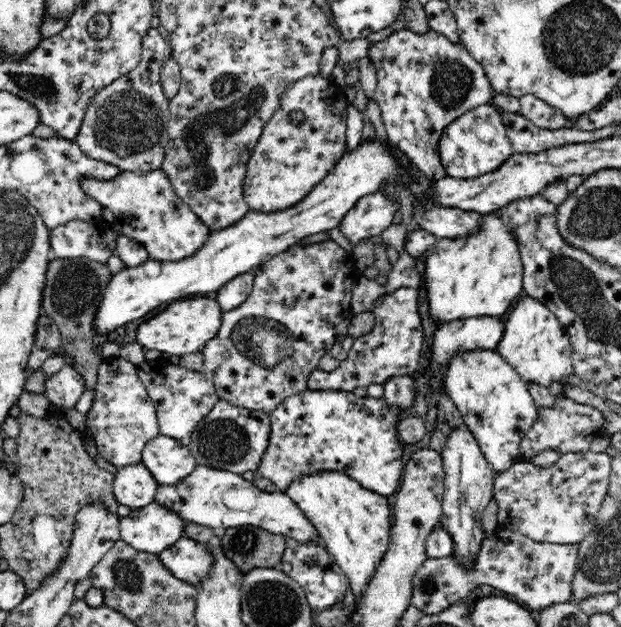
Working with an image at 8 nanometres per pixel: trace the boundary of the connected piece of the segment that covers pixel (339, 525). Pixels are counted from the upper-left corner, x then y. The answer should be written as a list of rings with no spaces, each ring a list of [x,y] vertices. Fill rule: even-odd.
[[[323,471],[316,475],[307,475],[301,480],[295,480],[287,488],[286,496],[289,496],[295,502],[295,505],[303,511],[303,515],[311,521],[311,525],[317,531],[319,542],[323,544],[326,552],[347,575],[349,587],[352,590],[349,601],[353,605],[358,605],[375,571],[379,568],[379,564],[383,562],[383,556],[385,556],[390,543],[394,518],[391,518],[391,506],[388,499],[363,488],[359,482],[356,482],[354,478],[347,476],[347,474],[335,471]]]

